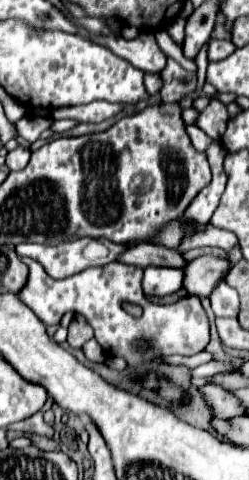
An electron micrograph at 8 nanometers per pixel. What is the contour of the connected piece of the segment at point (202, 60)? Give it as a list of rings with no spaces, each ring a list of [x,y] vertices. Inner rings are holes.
[[[208,43],[202,47],[200,53],[198,53],[198,57],[196,57],[195,61],[197,64],[197,85],[196,92],[200,93],[203,89],[205,79],[206,79],[206,70],[208,66],[208,57],[207,57]]]

